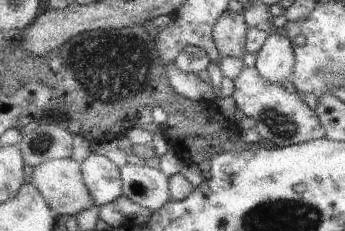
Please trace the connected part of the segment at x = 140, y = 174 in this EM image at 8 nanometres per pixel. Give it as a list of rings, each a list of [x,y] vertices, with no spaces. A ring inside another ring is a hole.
[[[129,163],[122,168],[122,179],[124,195],[153,213],[172,200],[170,176],[161,169]]]

